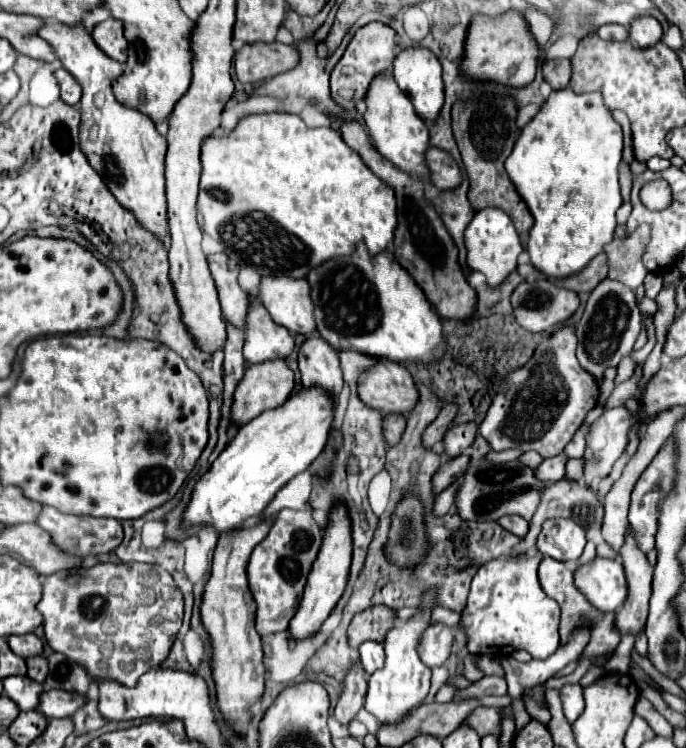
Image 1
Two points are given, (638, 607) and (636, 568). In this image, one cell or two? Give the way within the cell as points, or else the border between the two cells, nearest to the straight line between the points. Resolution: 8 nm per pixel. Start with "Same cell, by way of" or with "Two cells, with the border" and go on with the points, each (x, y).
Same cell, by way of (637, 588)

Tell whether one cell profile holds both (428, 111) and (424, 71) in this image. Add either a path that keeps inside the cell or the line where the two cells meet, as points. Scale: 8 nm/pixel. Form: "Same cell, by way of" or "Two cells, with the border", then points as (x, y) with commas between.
Same cell, by way of (435, 96), (432, 78)

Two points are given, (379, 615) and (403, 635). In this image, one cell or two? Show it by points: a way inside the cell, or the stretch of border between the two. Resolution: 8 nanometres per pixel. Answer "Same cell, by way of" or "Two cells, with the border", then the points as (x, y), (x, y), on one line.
Two cells, with the border (383, 645), (385, 644), (388, 632), (390, 630), (393, 630), (396, 627), (396, 624)

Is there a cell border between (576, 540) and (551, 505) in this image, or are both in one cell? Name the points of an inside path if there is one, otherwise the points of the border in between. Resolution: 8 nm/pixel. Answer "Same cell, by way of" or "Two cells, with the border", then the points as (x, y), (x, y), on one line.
Two cells, with the border (538, 552), (538, 536), (546, 520), (569, 518), (577, 522), (585, 530)

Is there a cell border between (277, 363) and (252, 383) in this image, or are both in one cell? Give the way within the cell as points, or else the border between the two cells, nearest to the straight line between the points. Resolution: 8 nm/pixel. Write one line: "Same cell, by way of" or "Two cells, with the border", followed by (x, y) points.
Same cell, by way of (260, 368)

